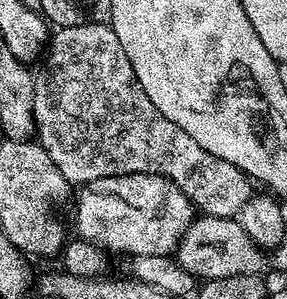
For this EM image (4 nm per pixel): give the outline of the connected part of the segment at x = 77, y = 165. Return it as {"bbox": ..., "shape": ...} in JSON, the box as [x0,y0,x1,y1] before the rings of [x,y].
{"bbox":[34,22,252,220],"shape":[[[83,22],[57,29],[49,37],[41,64],[42,73],[37,73],[34,82],[36,140],[44,150],[48,150],[48,158],[52,158],[56,170],[60,170],[60,174],[64,174],[71,185],[81,186],[96,182],[96,178],[132,174],[163,176],[187,196],[201,215],[225,220],[237,217],[241,208],[249,202],[252,197],[249,176],[232,166],[232,162],[224,162],[224,158],[208,154],[200,142],[184,134],[180,126],[168,122],[168,118],[164,118],[164,114],[152,106],[152,98],[144,94],[144,86],[140,86],[132,70],[132,62],[128,62],[128,54],[124,54],[124,46],[120,46],[120,38],[116,38],[109,23]]]}

